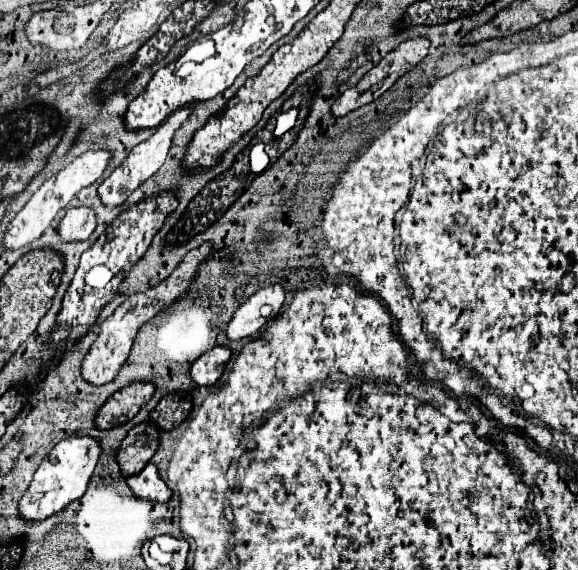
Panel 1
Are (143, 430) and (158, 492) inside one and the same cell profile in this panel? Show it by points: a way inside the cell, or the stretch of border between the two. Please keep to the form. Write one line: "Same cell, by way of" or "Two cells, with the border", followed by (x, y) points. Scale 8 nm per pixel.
Two cells, with the border (126, 479), (129, 476), (136, 476), (139, 472), (142, 472), (143, 468), (151, 461)

